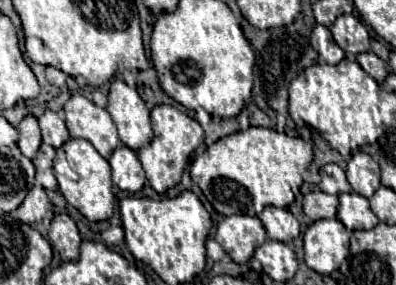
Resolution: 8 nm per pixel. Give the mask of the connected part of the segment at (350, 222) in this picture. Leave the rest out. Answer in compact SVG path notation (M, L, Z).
M356 192L340 194L340 206L338 206L338 218L342 224L354 232L354 230L370 230L378 224L376 214L370 210L368 200Z

